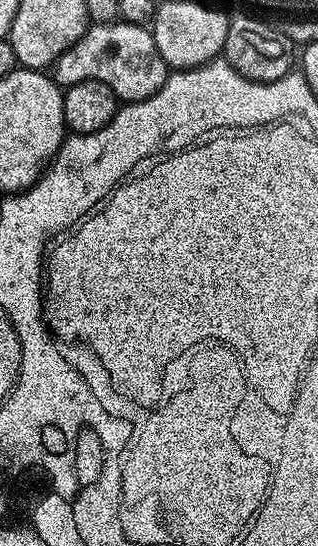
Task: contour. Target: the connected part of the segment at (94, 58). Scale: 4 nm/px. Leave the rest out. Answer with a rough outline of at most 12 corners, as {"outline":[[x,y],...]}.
{"outline":[[91,24],[52,66],[59,86],[108,83],[119,102],[166,85],[145,25]]}

